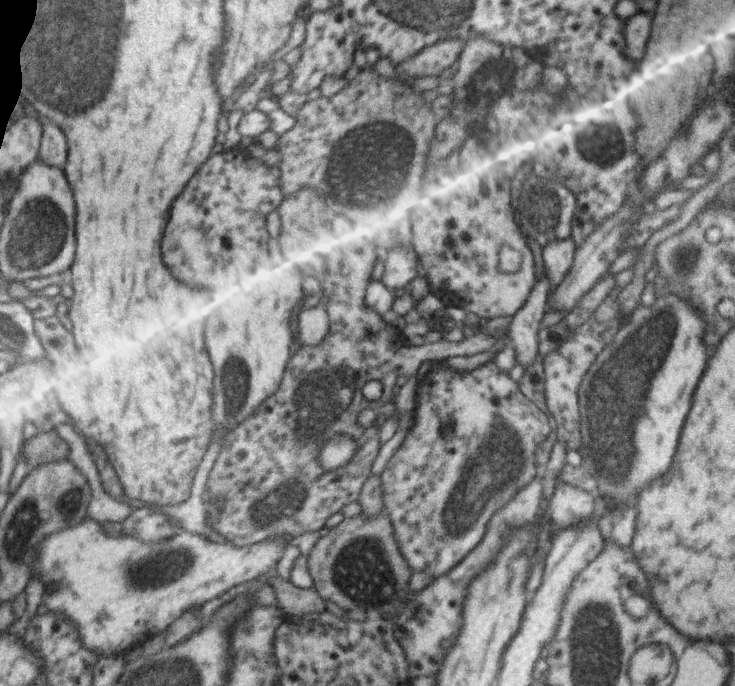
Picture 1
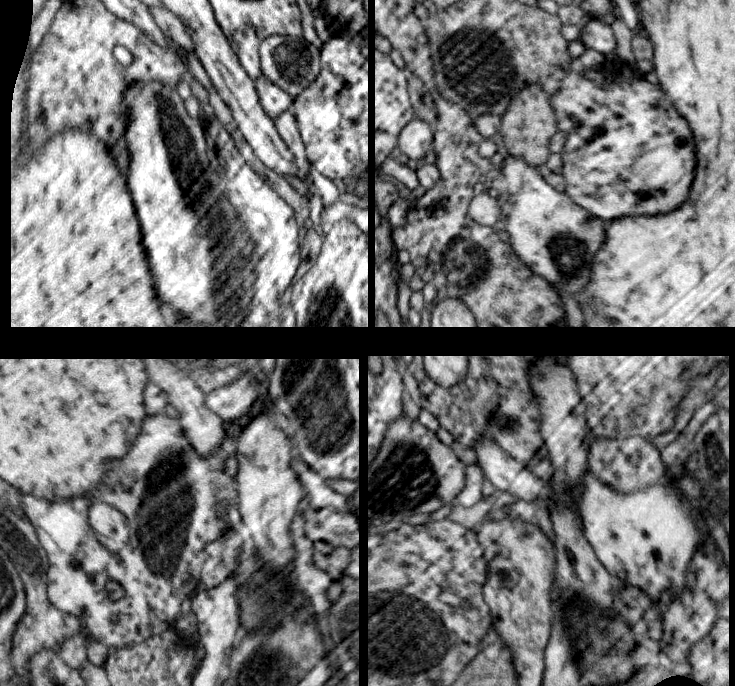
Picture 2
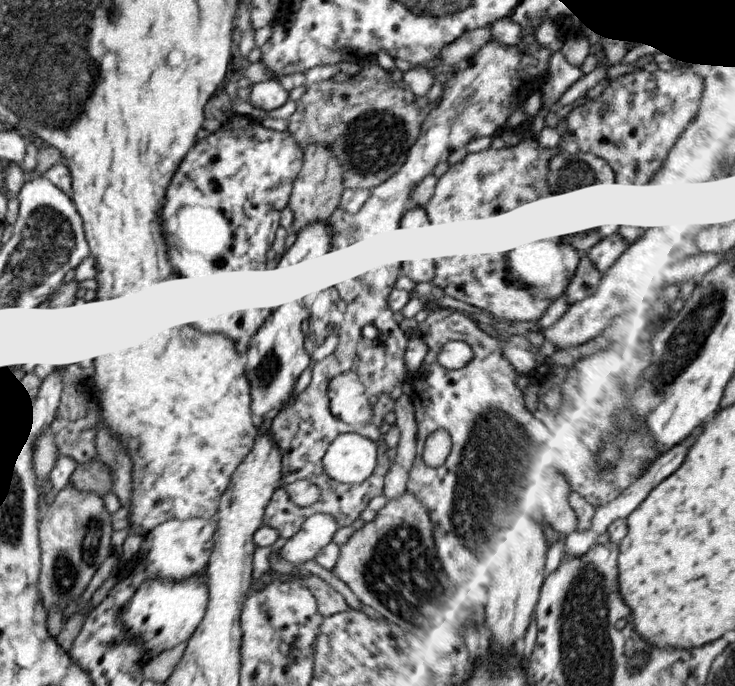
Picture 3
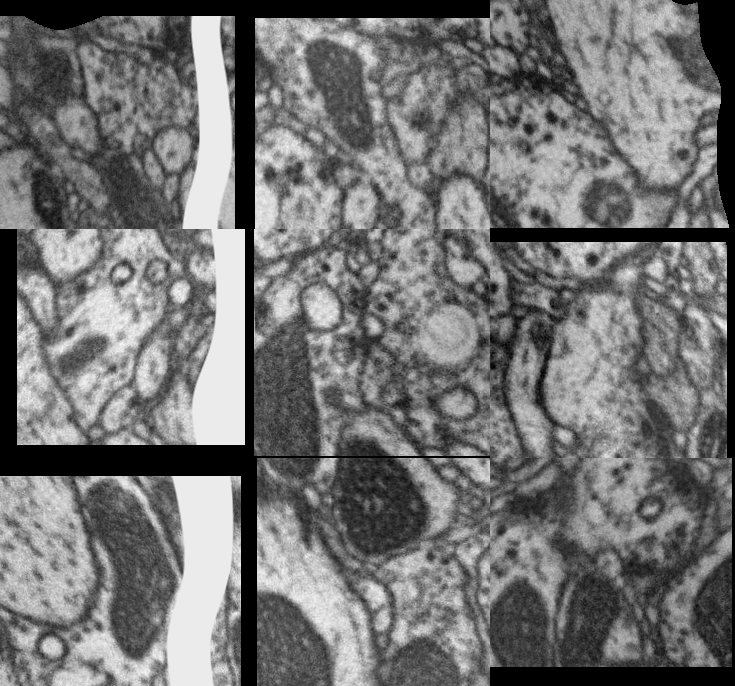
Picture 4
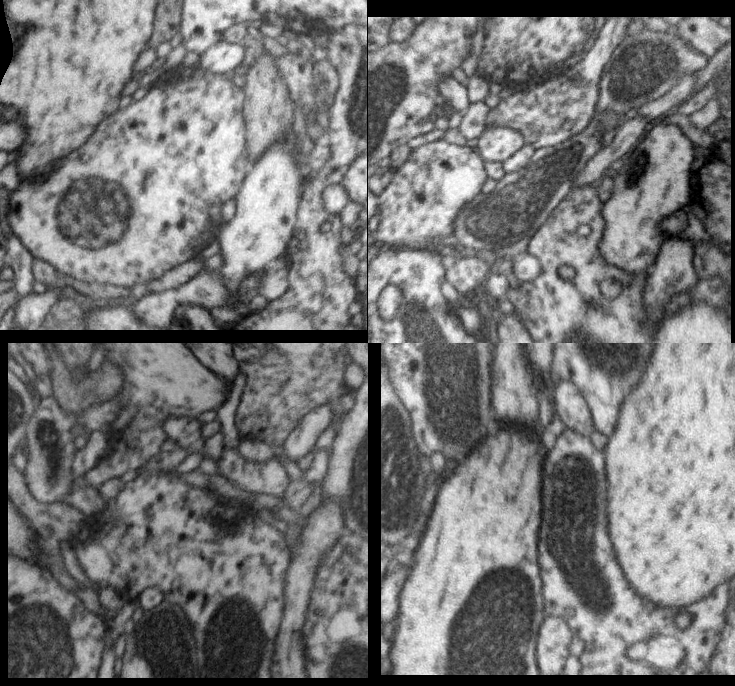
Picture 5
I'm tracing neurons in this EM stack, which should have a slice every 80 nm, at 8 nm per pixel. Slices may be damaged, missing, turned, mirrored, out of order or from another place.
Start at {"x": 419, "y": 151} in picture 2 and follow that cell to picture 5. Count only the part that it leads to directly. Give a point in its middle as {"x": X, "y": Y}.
{"x": 361, "y": 179}

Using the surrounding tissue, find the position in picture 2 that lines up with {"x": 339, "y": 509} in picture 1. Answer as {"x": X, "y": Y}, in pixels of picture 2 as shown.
{"x": 437, "y": 424}

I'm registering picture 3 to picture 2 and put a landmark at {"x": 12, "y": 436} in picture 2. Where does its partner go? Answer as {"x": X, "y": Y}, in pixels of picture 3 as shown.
{"x": 733, "y": 585}

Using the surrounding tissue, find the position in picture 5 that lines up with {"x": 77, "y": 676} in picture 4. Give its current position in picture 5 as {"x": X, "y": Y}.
{"x": 662, "y": 649}

